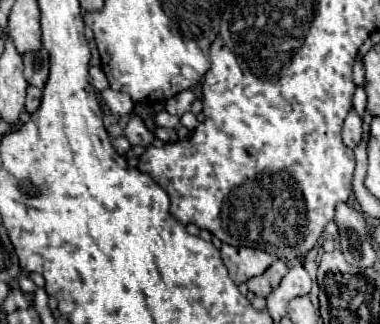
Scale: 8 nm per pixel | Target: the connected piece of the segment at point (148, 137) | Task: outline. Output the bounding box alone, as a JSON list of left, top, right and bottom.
[124,115,154,147]

